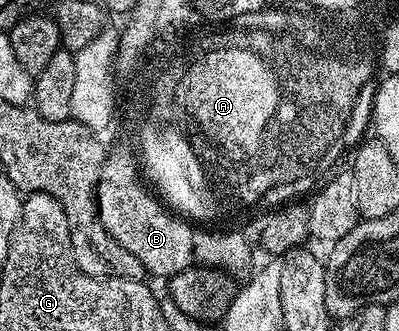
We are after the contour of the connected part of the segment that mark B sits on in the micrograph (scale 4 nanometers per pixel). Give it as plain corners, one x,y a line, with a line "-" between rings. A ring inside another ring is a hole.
115,148
106,153
101,166
101,178
95,191
95,197
99,203
99,217
105,226
105,230
116,242
137,262
141,262
144,273
162,278
170,278
178,272
184,272
185,269
192,267
195,260
195,247
193,238
196,229
183,216
176,214
160,199
158,195
141,179
140,165
137,163
137,156
134,151
127,148

